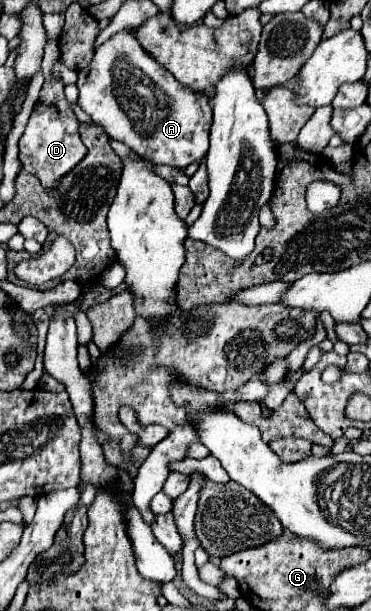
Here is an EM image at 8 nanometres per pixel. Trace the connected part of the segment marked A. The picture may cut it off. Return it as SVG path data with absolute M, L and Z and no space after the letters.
M124 29L112 35L94 51L90 65L78 71L76 87L80 91L78 105L90 115L90 119L102 125L112 139L126 143L134 153L148 157L154 163L164 163L180 169L186 169L194 161L200 163L206 155L208 133L212 125L212 107L206 101L206 95L182 87L182 83L178 83L170 71L156 65L156 59L140 47L134 29Z

